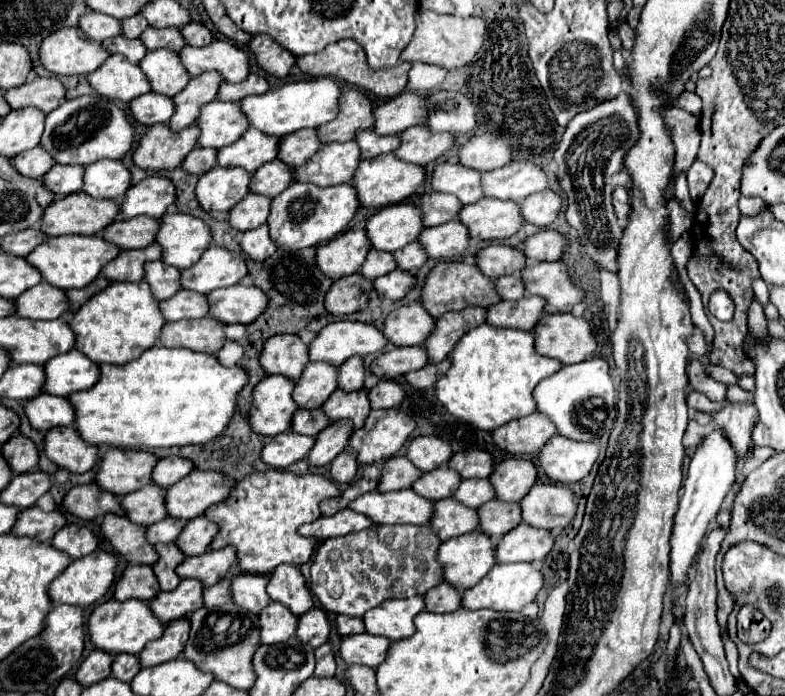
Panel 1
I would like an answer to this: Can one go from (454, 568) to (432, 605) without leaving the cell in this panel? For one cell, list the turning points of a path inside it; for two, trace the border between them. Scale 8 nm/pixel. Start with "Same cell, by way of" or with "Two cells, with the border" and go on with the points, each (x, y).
Two cells, with the border (444, 580), (447, 583), (450, 583), (456, 590), (459, 590), (462, 594)

